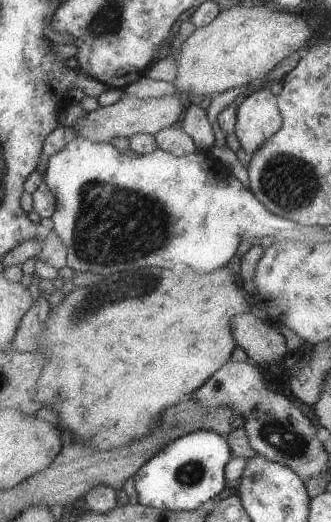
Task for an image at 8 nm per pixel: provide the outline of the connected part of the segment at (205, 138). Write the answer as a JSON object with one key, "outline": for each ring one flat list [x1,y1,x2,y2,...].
{"outline":[[191,104,180,123,182,129,193,137,199,149,210,151,215,142,215,130,207,118,207,111,199,104]]}

